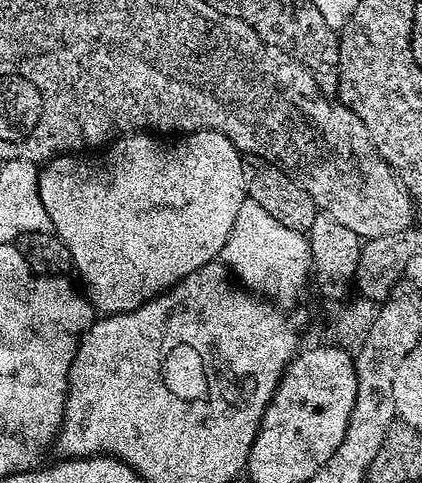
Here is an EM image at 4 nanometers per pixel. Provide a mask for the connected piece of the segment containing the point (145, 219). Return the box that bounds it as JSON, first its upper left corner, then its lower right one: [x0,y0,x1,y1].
[39,131,248,316]

